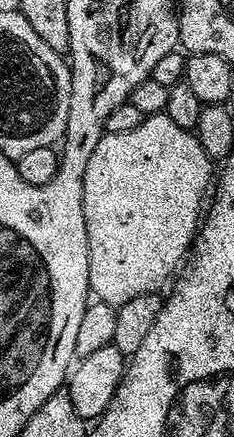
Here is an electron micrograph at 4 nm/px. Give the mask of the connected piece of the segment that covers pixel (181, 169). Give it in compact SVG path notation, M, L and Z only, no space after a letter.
M163 112L142 117L139 128L131 128L131 132L102 134L95 152L91 152L87 160L83 180L83 216L89 241L89 288L100 301L118 307L127 300L135 300L135 296L156 294L165 281L168 283L178 273L193 239L197 237L215 174L213 166L196 133L179 128L179 124Z

